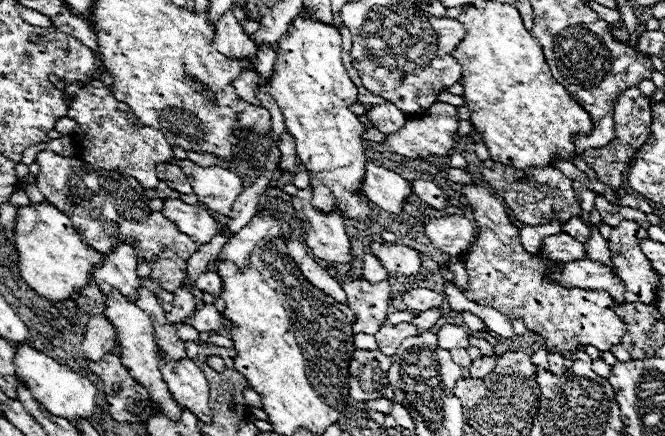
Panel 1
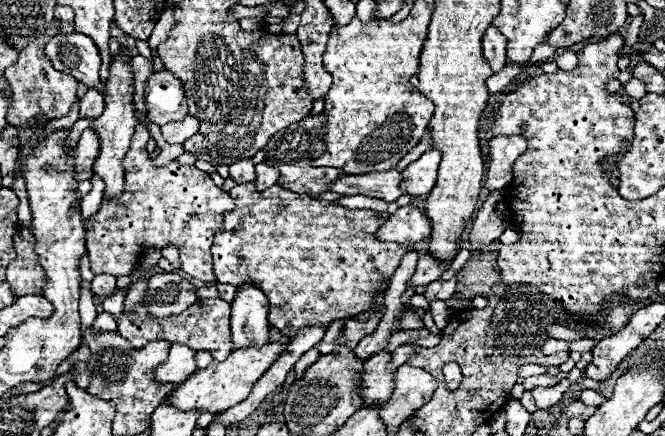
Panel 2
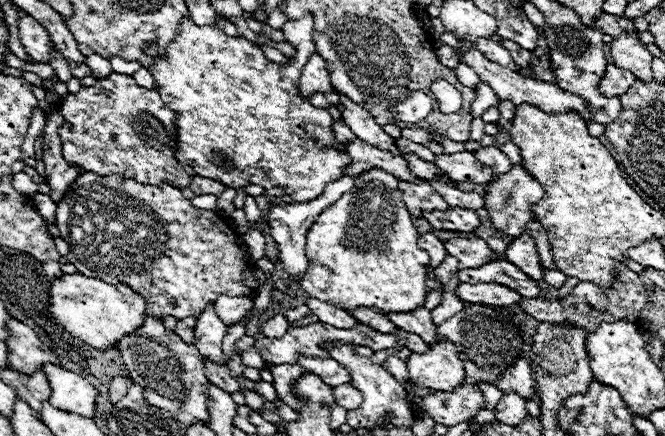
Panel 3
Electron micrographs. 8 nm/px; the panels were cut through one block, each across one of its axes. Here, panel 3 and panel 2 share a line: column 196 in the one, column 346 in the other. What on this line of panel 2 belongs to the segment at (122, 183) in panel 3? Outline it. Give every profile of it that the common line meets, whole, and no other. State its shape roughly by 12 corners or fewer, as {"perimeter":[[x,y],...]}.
{"perimeter":[[232,188],[218,284],[270,324],[356,316],[410,246],[372,210]]}

